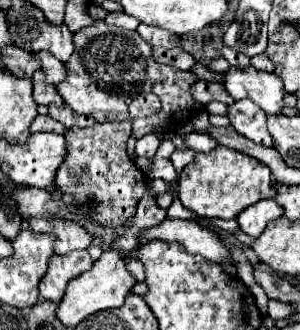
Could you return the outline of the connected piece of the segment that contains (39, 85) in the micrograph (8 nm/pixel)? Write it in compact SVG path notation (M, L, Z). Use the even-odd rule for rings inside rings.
M41 71L33 73L31 81L33 81L33 99L35 99L35 103L39 103L39 105L55 103L59 107L63 105L63 99L59 97L55 85L45 85L45 79L43 79L43 73Z

